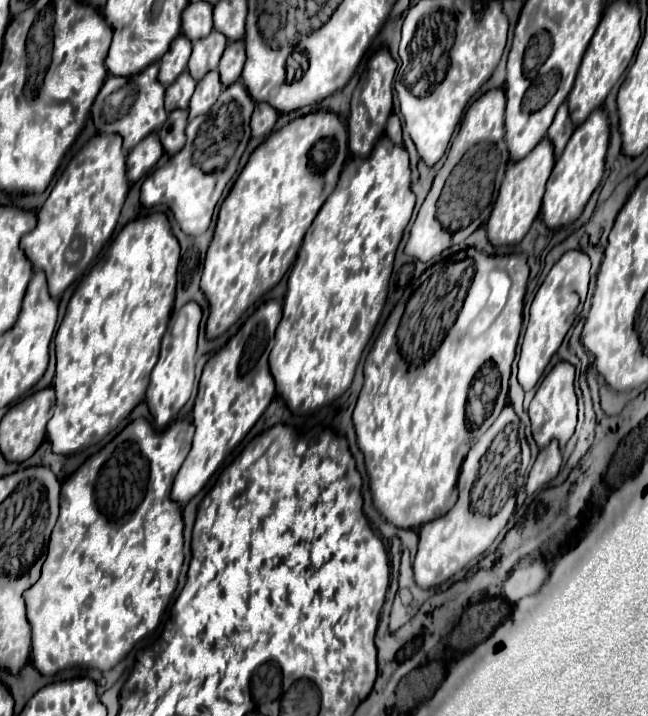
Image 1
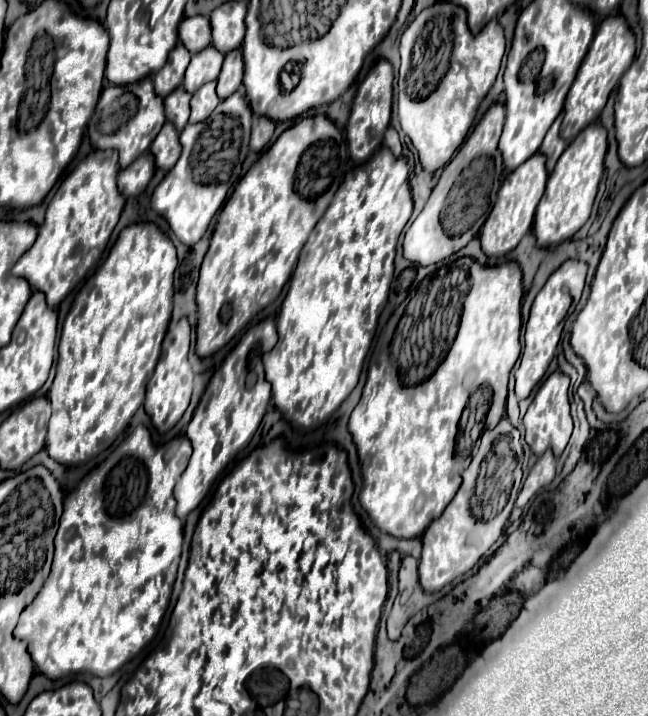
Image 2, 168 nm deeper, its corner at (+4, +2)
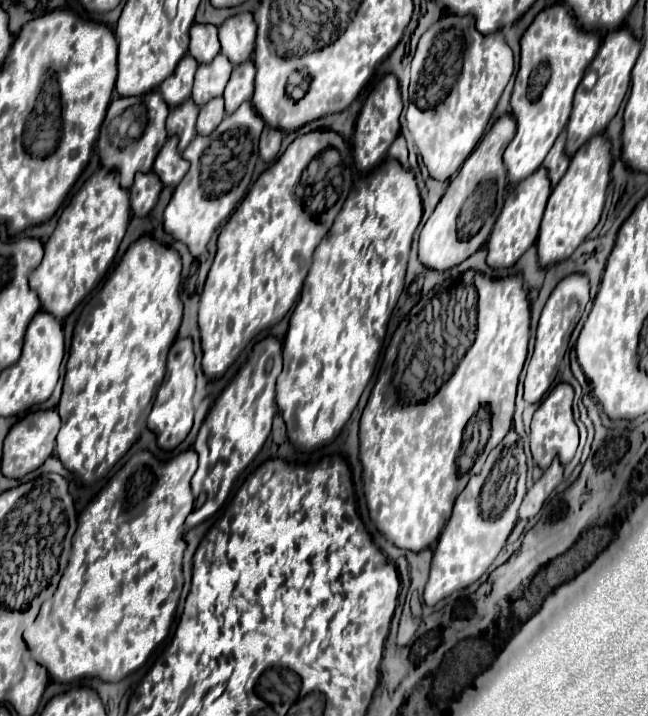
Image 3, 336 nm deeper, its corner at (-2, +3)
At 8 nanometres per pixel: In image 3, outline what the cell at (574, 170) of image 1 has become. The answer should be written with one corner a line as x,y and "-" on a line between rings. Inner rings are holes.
602,133
590,137
590,141
574,153
566,175
560,179
560,183
554,187
548,199
544,219
540,225
536,247
542,267
568,259
574,253
574,249
588,237
588,233
598,225
606,201
606,187
610,183
610,167
610,141

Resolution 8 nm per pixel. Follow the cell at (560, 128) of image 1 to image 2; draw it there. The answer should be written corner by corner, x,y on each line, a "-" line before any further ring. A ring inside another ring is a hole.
558,116
556,122
552,124
552,128
548,130
542,146
540,146
540,154
546,156
546,168
548,168
548,172
554,170
558,158
560,158
562,152
566,150
566,142
560,138
560,122
562,122
562,118

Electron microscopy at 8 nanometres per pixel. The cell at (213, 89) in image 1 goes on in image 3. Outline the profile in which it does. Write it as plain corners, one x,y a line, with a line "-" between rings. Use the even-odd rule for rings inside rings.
222,97
210,99
206,105
200,107
200,115
198,115
198,123
196,123
198,133
200,133
200,135
212,133
212,129
216,129
216,125
220,125
220,121
222,121
224,117
226,117
224,99
222,99

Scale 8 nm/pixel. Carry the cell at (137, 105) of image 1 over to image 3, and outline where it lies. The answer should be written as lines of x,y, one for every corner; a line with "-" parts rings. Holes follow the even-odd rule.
158,89
144,93
140,97
120,97
116,99
116,103
110,103
106,121
110,119
112,123
104,127
106,135
98,137
98,153
102,165
120,175
120,185
124,185
124,189
132,185
136,171
152,171
152,163
168,137
164,127
168,111
170,109
166,101
160,97

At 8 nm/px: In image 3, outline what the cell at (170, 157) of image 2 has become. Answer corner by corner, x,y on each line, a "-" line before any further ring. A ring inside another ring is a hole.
168,137
168,141
164,143
164,147
160,149
160,153
158,153
156,161
154,161
152,171
160,177
160,181
164,185
176,187
180,183
180,179
188,171
188,161
178,153
176,137

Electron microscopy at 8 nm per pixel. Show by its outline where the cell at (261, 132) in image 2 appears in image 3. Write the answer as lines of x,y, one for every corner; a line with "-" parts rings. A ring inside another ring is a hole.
268,125
264,127
258,149
260,149
260,157
262,157
266,163
270,163
270,161
276,159
278,151
280,151
280,141
282,141
282,137
284,137
284,133
282,133
280,129
272,129
272,127
268,127

